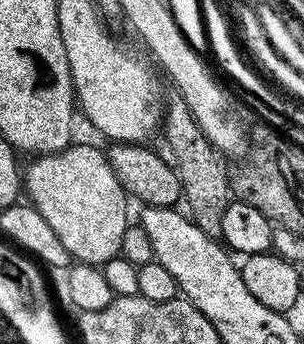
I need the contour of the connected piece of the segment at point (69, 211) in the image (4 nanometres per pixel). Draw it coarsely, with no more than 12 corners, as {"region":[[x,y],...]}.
{"region":[[108,154],[34,158],[32,206],[70,256],[118,258],[127,196]]}

